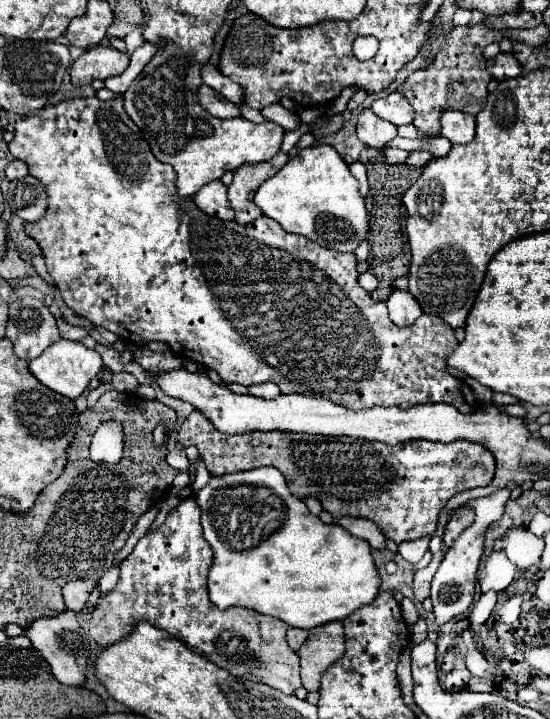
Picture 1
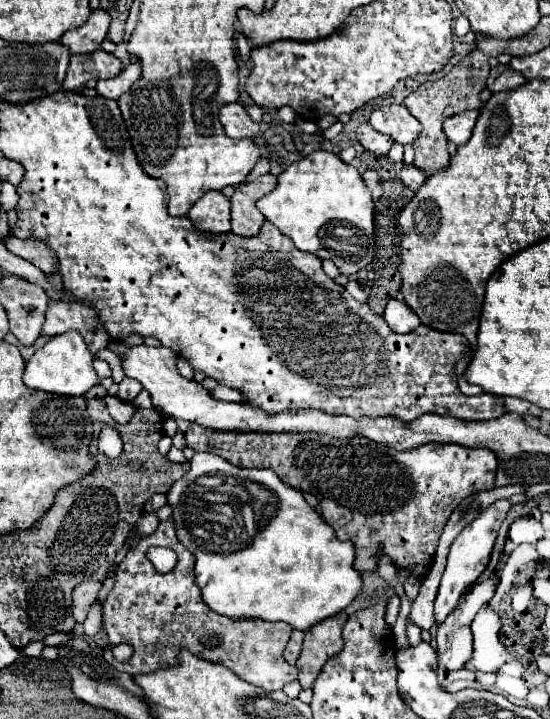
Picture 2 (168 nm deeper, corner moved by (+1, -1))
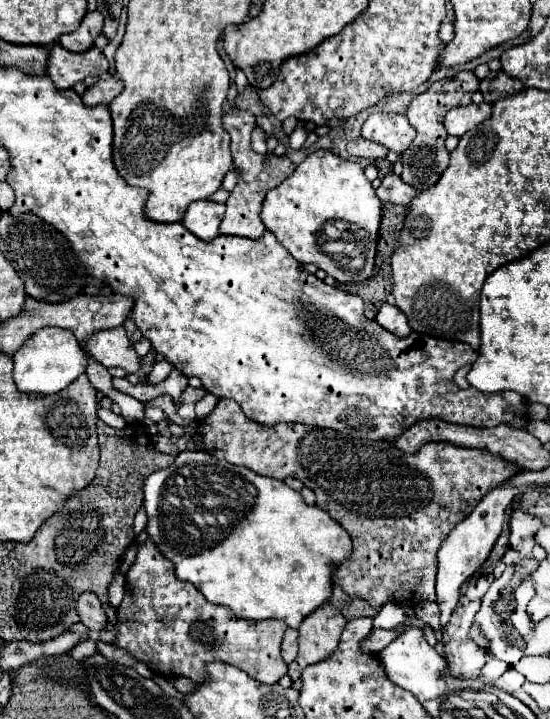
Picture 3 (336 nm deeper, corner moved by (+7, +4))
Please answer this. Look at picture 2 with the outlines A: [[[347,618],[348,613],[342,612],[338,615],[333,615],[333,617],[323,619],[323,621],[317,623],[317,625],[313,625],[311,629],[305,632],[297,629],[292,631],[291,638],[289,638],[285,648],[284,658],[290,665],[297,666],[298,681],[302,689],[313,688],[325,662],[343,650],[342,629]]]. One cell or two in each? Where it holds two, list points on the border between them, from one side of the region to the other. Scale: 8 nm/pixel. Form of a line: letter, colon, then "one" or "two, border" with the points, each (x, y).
A: two, border (304, 632), (301, 648), (296, 664)

